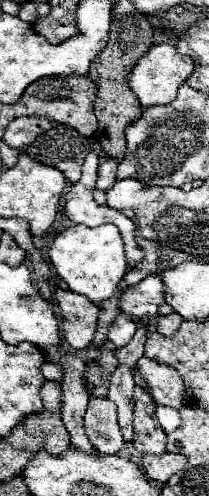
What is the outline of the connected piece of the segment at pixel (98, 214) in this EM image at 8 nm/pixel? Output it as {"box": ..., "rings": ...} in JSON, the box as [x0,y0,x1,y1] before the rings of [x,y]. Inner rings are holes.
{"box":[66,153,144,267],"rings":[[[90,153],[84,161],[84,169],[82,169],[82,177],[78,183],[74,183],[68,191],[66,191],[66,215],[70,221],[74,223],[82,223],[86,227],[98,227],[98,225],[104,225],[104,223],[112,223],[120,229],[120,235],[122,235],[122,241],[124,241],[124,247],[126,247],[126,259],[130,263],[130,267],[134,267],[136,263],[140,263],[144,259],[144,251],[138,247],[136,243],[136,223],[132,219],[128,219],[122,211],[116,211],[116,209],[110,209],[110,207],[104,207],[104,205],[98,205],[92,197],[92,191],[94,191],[94,183],[96,183],[96,171],[98,171],[98,155],[96,153]]]}

